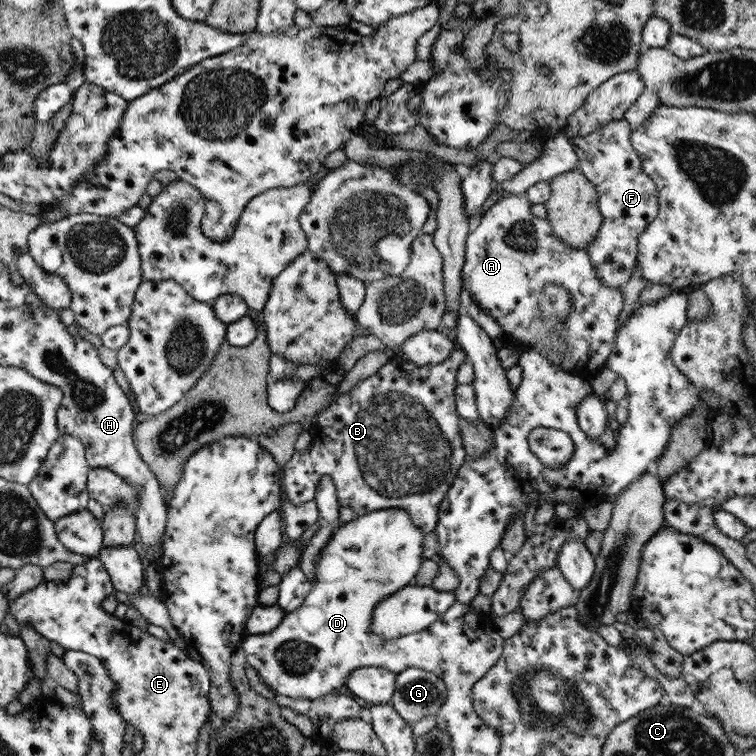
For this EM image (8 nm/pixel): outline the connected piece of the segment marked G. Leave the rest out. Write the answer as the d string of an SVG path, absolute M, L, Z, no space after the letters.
M410 667L397 674L395 692L390 701L399 716L404 718L407 724L412 725L427 715L436 716L438 710L445 703L446 695L446 684L441 678L424 669Z

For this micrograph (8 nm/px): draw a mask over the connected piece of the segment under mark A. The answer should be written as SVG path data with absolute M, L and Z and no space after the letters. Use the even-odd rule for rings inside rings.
M524 192L498 200L482 214L478 228L470 232L466 240L465 264L461 271L463 288L468 290L469 296L489 316L500 323L500 327L506 333L510 333L511 338L522 341L528 349L536 343L552 339L552 351L562 353L560 363L565 364L568 361L569 365L576 369L572 375L579 376L584 384L605 367L608 357L612 354L619 326L618 318L625 308L622 288L610 288L602 284L592 267L588 252L570 247L556 237L546 219L540 219L532 214L532 205ZM550 283L562 285L573 297L573 313L564 322L560 322L560 327L564 327L564 336L560 330L556 330L556 324L544 324L544 318L539 316L538 302L544 287Z

